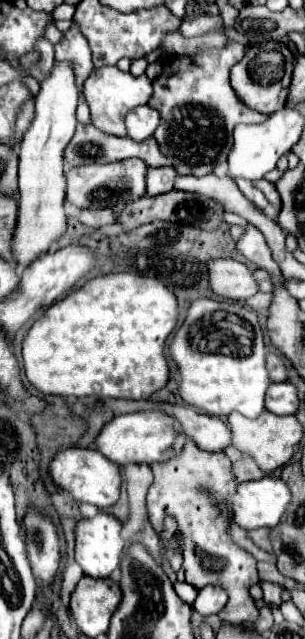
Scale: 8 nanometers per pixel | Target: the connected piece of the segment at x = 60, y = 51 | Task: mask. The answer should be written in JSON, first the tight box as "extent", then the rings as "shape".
{"extent":[54,24,93,98],"shape":[[[75,24],[63,34],[63,40],[54,47],[54,50],[55,62],[73,64],[79,98],[83,98],[83,82],[89,78],[89,74],[93,70],[93,62],[91,62],[91,50],[87,46],[87,40],[83,40],[83,36],[79,36],[79,28],[75,28]]]}

